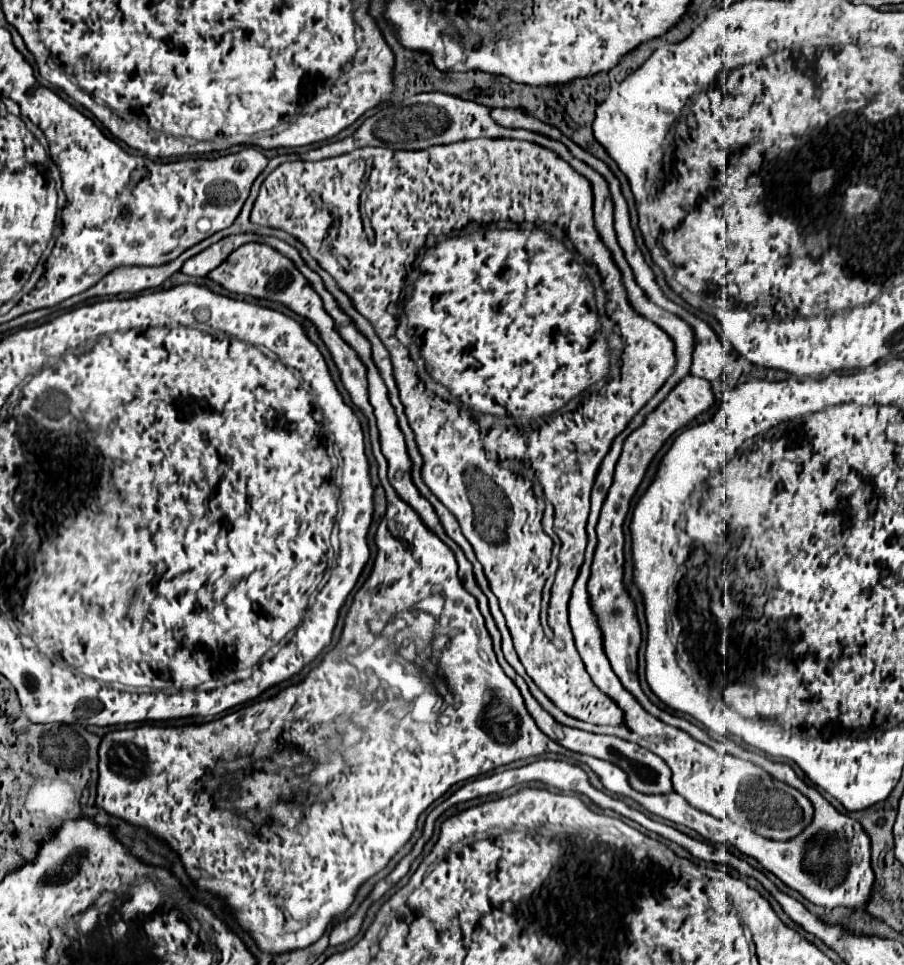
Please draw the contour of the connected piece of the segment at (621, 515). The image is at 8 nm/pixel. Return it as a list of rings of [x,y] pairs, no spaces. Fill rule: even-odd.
[[[687,375],[675,385],[675,389],[671,389],[669,397],[665,397],[665,401],[659,403],[657,409],[647,415],[643,425],[639,429],[635,429],[625,439],[621,457],[619,457],[617,467],[615,467],[613,485],[611,485],[611,489],[607,493],[607,499],[605,499],[601,515],[599,515],[597,547],[595,547],[595,557],[593,557],[593,565],[591,565],[591,577],[589,577],[589,583],[587,583],[587,591],[589,591],[589,597],[591,597],[591,607],[595,611],[599,629],[603,633],[601,635],[603,651],[605,651],[615,675],[623,683],[623,687],[639,701],[639,705],[647,713],[655,715],[657,719],[661,719],[671,727],[683,729],[693,739],[697,739],[697,741],[701,741],[701,743],[705,743],[705,745],[719,751],[719,743],[715,743],[703,729],[699,729],[697,725],[691,725],[689,721],[685,721],[681,717],[675,717],[675,715],[669,715],[667,711],[661,711],[641,691],[639,679],[637,679],[637,649],[639,649],[639,643],[641,643],[641,627],[639,627],[639,623],[635,619],[635,605],[633,605],[629,593],[623,587],[623,561],[625,561],[623,559],[623,543],[625,543],[623,521],[625,521],[625,517],[629,513],[629,503],[631,503],[631,499],[633,499],[633,495],[635,495],[635,491],[637,491],[637,487],[639,487],[639,483],[641,483],[641,479],[645,475],[645,469],[651,463],[651,459],[655,457],[655,453],[661,449],[665,439],[669,439],[677,429],[681,429],[689,421],[693,421],[699,413],[707,411],[711,407],[711,403],[713,403],[711,383],[701,379],[701,377]]]

